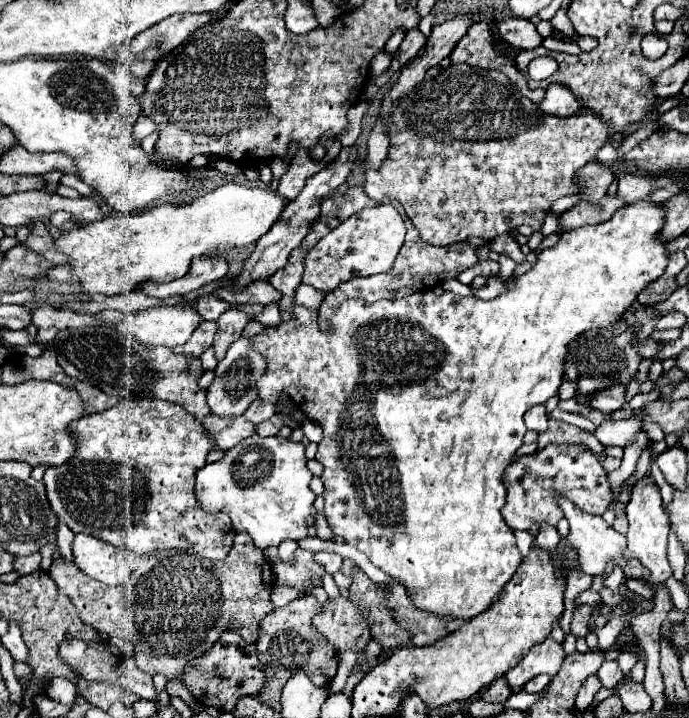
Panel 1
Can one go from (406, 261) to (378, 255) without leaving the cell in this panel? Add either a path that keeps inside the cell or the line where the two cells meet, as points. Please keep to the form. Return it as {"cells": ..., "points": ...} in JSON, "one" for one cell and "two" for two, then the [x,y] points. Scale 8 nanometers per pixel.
{"cells":"two","points":[[325,296],[349,280],[358,279],[358,277],[374,276],[384,271],[389,271],[404,244],[406,226],[403,218]]}

